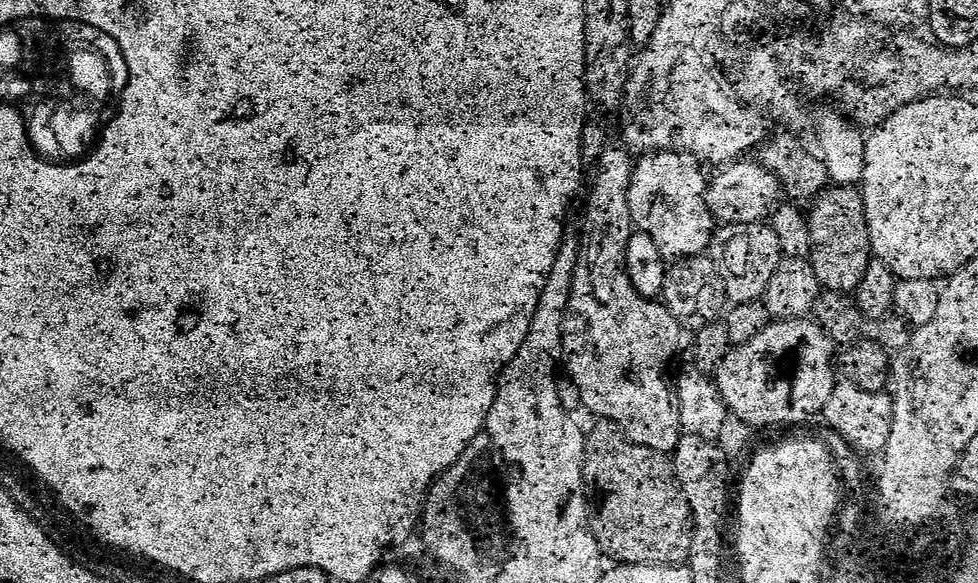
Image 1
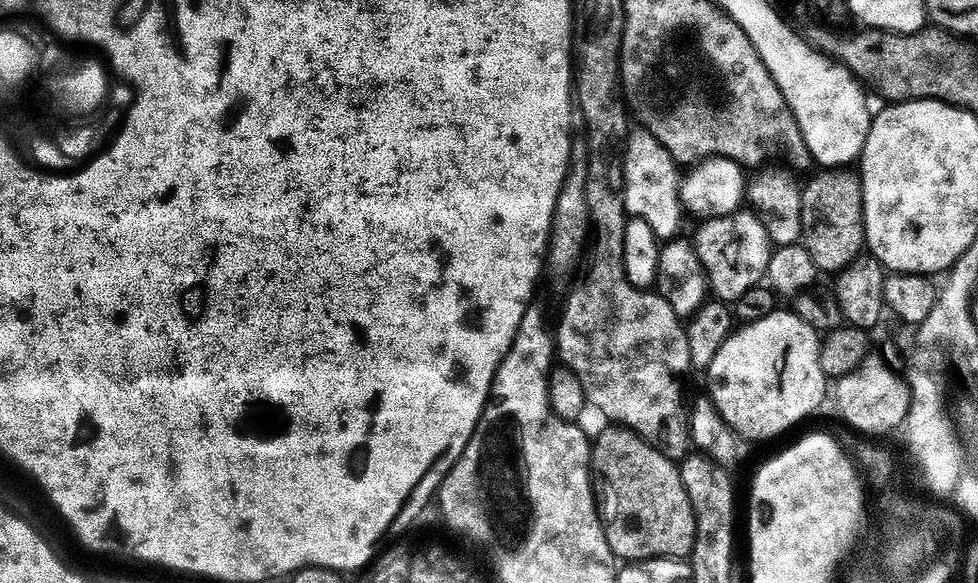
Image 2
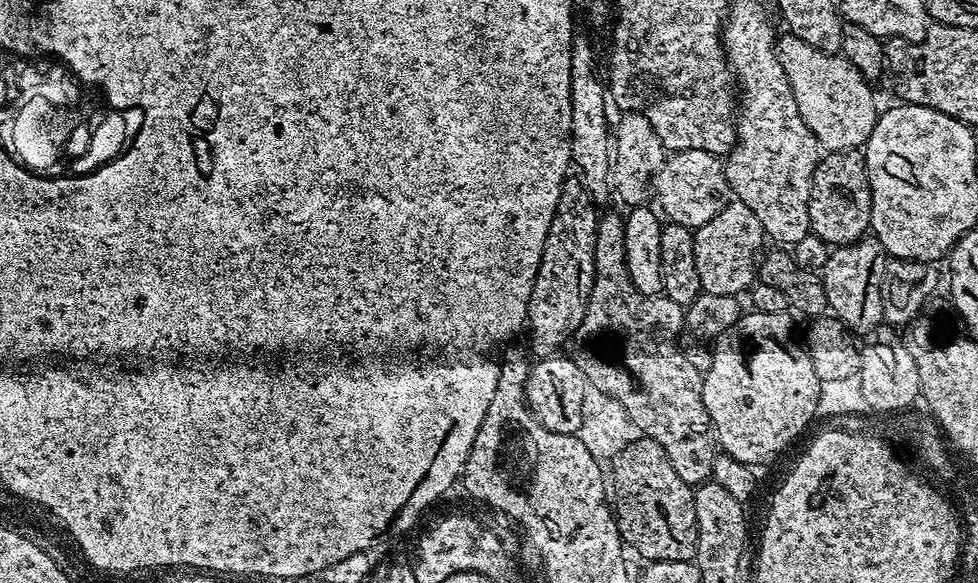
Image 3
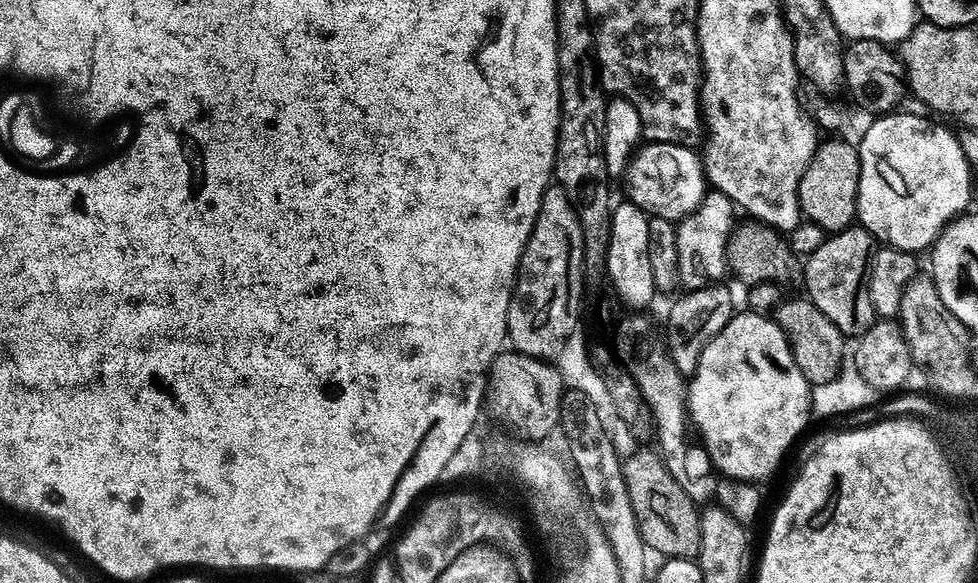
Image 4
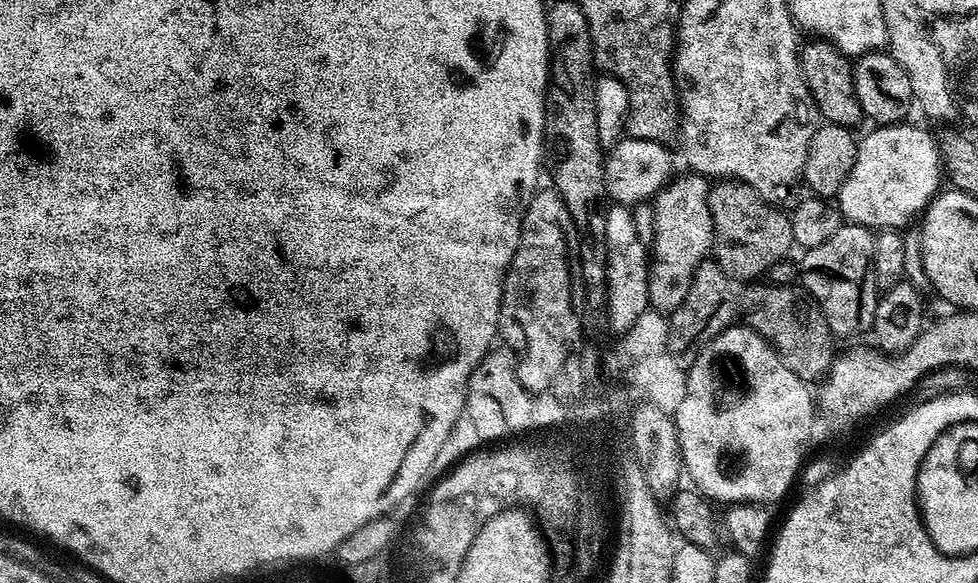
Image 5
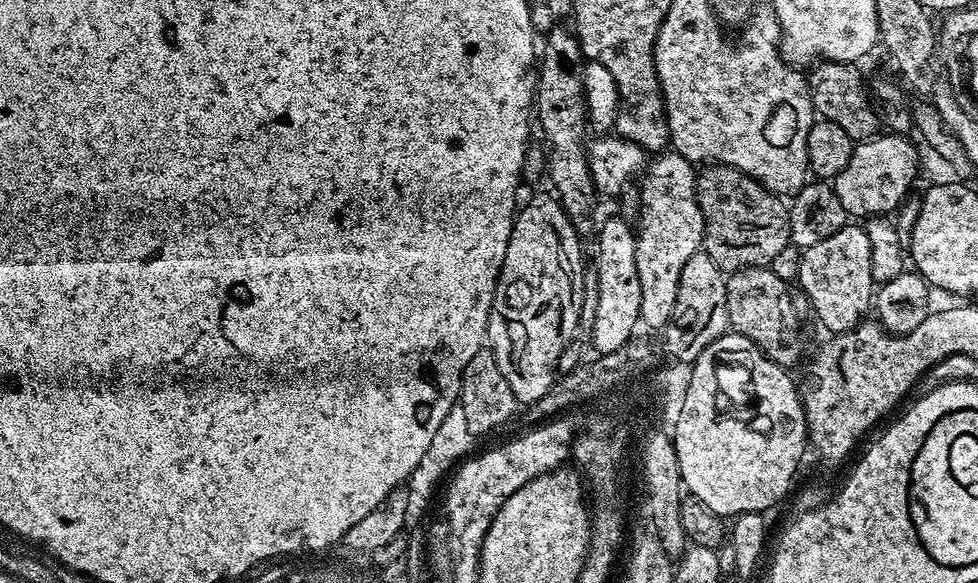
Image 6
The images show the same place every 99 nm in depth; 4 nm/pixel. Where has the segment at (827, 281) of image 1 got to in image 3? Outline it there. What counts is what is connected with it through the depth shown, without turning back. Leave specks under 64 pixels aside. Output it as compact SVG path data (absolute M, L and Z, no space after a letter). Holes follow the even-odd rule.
M847 148L821 155L817 159L809 190L808 227L811 235L829 246L853 244L869 231L871 223L872 195L863 151Z

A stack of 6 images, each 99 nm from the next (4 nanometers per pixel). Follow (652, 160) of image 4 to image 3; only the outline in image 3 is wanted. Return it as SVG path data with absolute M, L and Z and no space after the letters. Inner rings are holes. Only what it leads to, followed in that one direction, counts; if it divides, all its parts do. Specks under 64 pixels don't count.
M706 150L673 152L653 176L650 192L654 200L656 196L655 207L662 213L665 221L681 224L693 230L701 228L725 206L723 163Z

